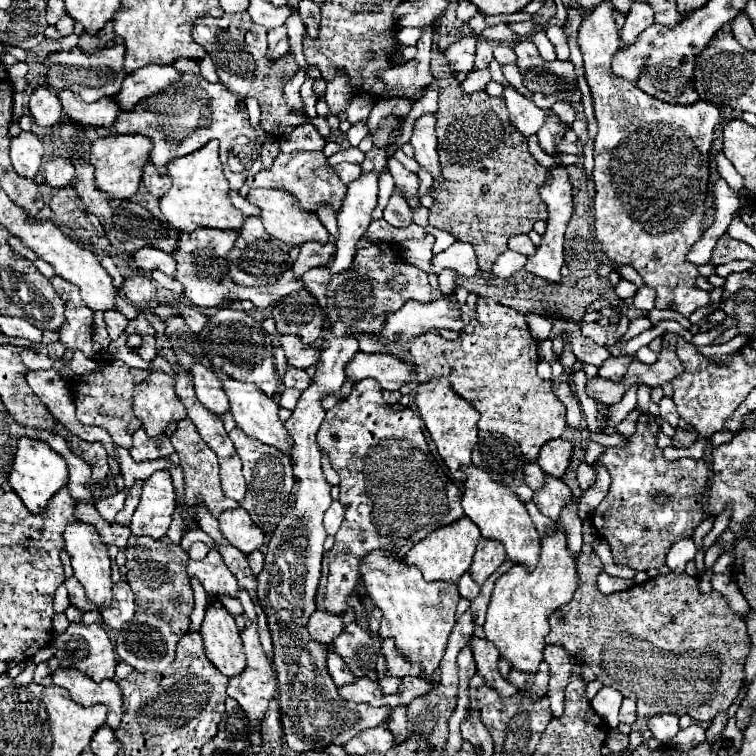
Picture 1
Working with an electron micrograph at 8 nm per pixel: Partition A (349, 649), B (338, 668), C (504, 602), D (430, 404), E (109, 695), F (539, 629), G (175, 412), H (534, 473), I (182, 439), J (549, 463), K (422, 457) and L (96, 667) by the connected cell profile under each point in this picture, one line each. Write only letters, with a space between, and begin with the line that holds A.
A
B
C F
D
E
G
H
I
J
K
L

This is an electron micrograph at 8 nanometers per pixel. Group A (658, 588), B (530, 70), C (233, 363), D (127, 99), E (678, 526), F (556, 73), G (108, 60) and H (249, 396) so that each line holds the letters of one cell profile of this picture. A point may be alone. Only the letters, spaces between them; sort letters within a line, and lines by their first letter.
A
B F
C
D
E
G
H

